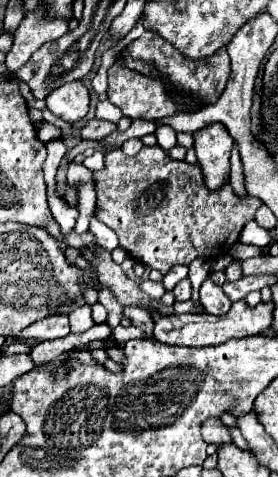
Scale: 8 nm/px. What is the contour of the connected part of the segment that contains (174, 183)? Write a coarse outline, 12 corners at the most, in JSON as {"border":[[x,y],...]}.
{"border":[[160,146],[112,150],[96,218],[166,274],[218,258],[262,206]]}

